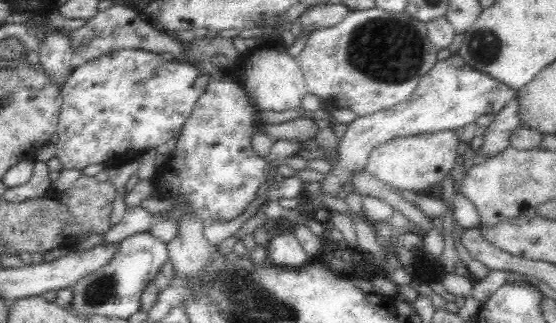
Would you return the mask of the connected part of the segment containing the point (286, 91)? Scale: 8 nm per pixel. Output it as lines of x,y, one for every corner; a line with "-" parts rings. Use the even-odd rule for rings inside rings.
265,49
253,50
252,56
245,62
245,92
251,102
255,102
260,110
281,112
295,109
300,106
301,100
308,93
305,78
303,77
299,57
289,56
287,51

